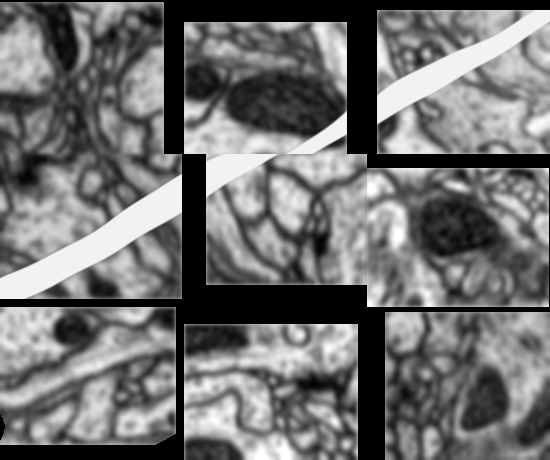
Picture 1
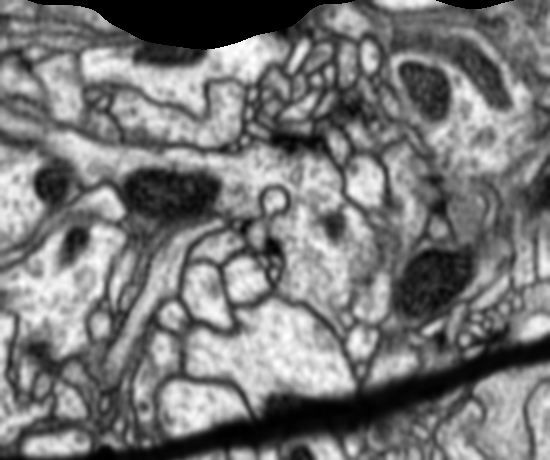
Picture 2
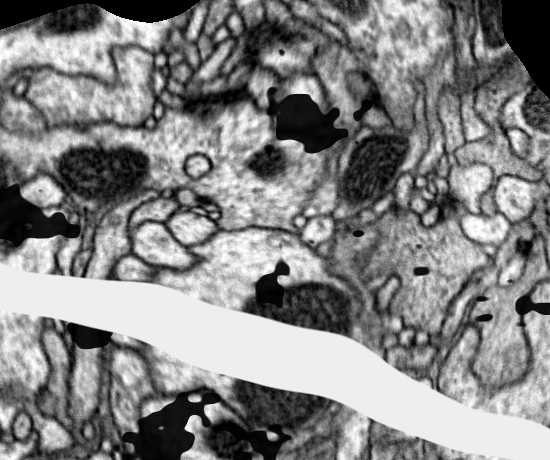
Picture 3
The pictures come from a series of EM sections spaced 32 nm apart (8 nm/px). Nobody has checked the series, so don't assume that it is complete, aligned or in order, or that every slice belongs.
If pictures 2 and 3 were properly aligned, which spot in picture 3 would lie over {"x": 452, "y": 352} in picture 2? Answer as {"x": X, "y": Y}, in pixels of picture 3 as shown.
{"x": 410, "y": 219}

